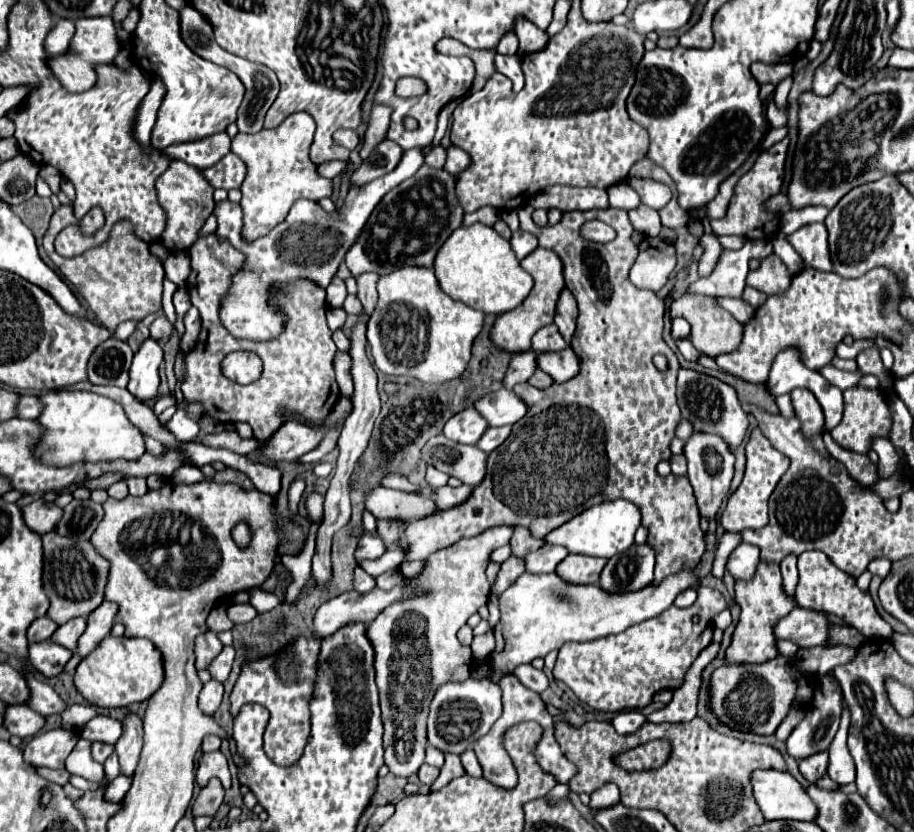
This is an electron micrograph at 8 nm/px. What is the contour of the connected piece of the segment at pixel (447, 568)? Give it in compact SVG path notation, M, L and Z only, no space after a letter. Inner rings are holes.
M501 525L495 529L487 529L477 537L461 539L455 545L441 549L433 553L425 561L425 571L421 577L415 579L417 585L425 585L427 595L413 597L409 601L399 601L397 605L389 605L389 609L383 609L375 621L367 625L367 639L373 645L375 651L375 673L377 673L377 687L379 687L379 701L381 701L381 719L383 719L383 747L385 747L385 765L393 775L409 777L417 773L425 759L425 747L427 747L427 715L429 715L429 703L435 695L435 691L449 681L465 681L471 675L471 647L463 647L457 641L457 631L467 623L467 619L477 613L481 605L489 599L489 581L485 577L487 563L491 559L491 553L507 545L513 535L513 527Z

